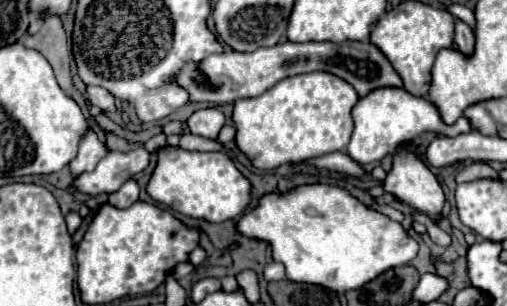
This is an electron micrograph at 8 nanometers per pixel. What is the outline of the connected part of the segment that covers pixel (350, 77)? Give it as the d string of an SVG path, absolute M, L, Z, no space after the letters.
M345 40L341 44L335 42L283 42L271 48L259 48L255 52L233 52L227 50L223 54L211 54L201 64L185 64L177 76L177 82L191 92L191 102L209 102L209 104L225 104L241 98L253 98L261 92L275 86L279 80L303 72L331 72L357 90L359 96L367 96L375 88L401 88L401 76L393 70L391 62L385 54L367 42Z

